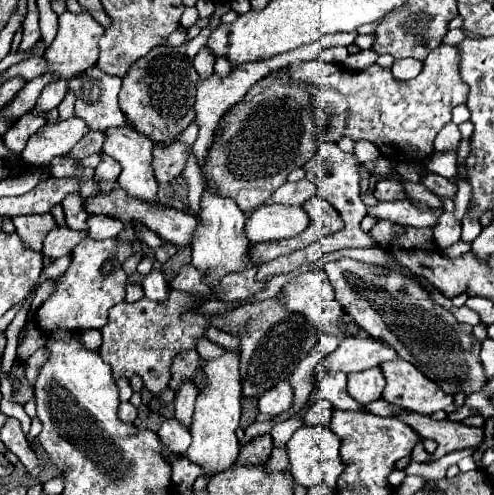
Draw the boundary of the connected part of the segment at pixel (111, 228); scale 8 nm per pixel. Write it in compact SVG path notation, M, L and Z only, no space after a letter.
M88 216L88 236L94 240L106 240L118 236L124 224L108 220L108 216Z

